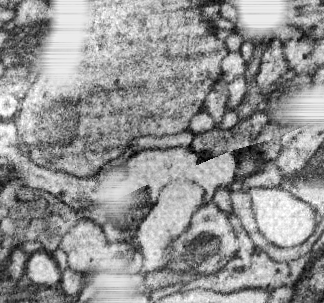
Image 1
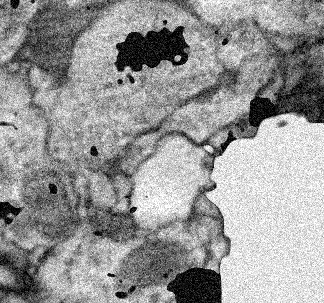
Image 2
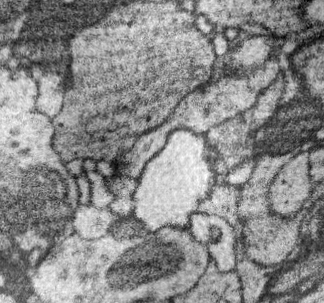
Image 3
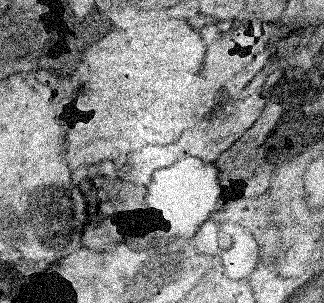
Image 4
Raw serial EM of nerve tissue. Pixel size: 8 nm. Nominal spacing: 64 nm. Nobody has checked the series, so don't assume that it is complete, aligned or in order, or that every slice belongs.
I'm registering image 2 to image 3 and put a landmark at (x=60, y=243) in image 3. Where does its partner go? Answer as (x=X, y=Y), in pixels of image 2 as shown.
(x=61, y=243)

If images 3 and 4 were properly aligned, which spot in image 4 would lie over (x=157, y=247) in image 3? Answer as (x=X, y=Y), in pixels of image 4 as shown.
(x=169, y=256)

